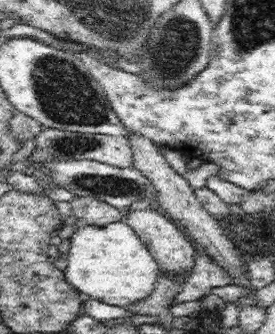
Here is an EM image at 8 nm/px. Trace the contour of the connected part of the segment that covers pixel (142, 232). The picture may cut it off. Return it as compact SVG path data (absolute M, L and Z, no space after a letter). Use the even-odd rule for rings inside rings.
M149 206L146 209L130 209L124 220L134 229L134 232L141 237L141 241L149 247L149 252L159 264L159 271L180 274L185 272L189 275L194 266L193 246L166 213L158 206Z

